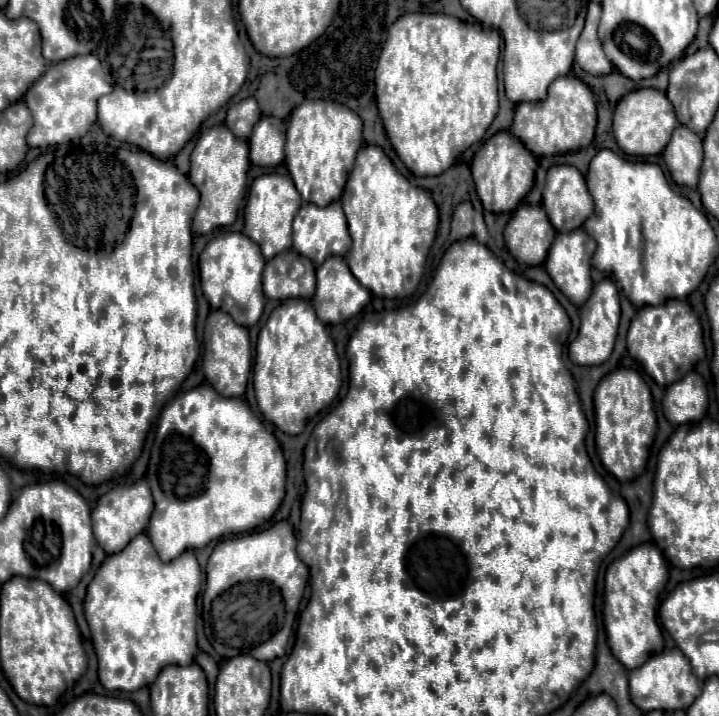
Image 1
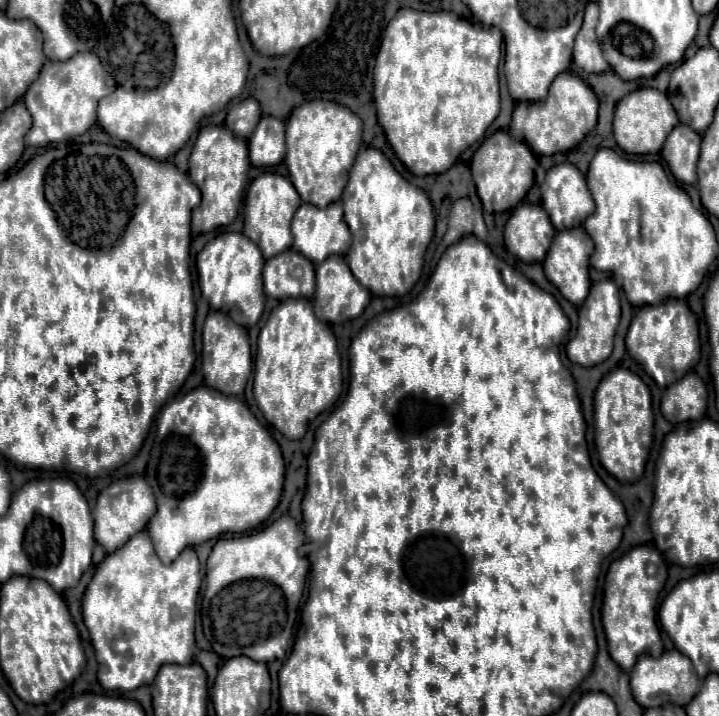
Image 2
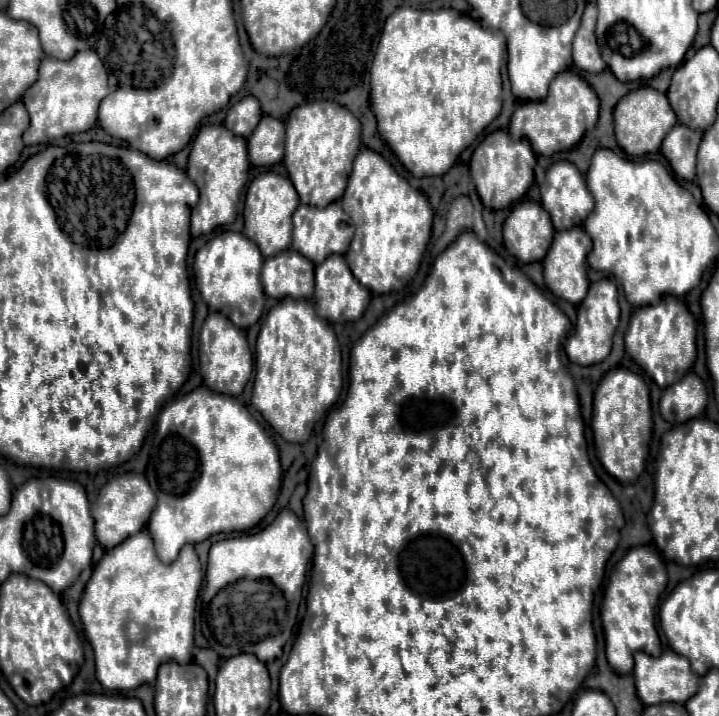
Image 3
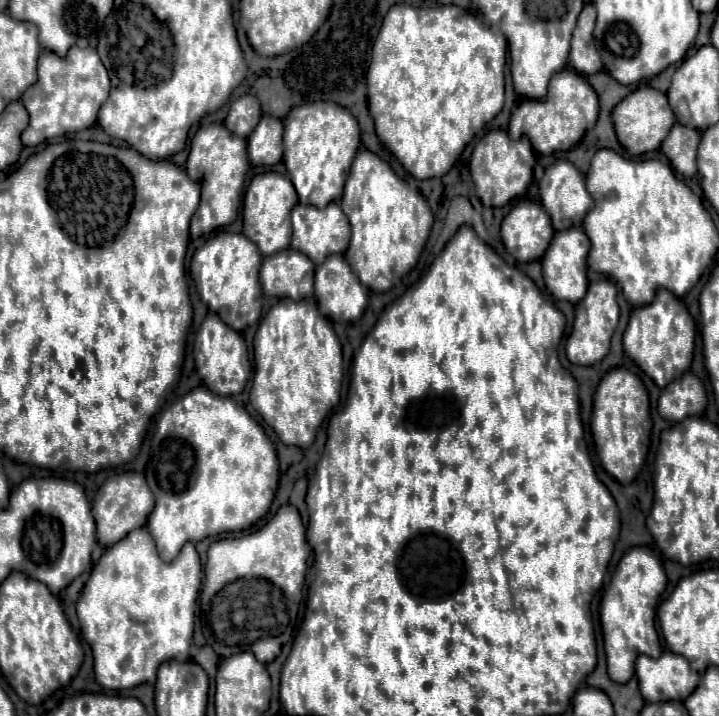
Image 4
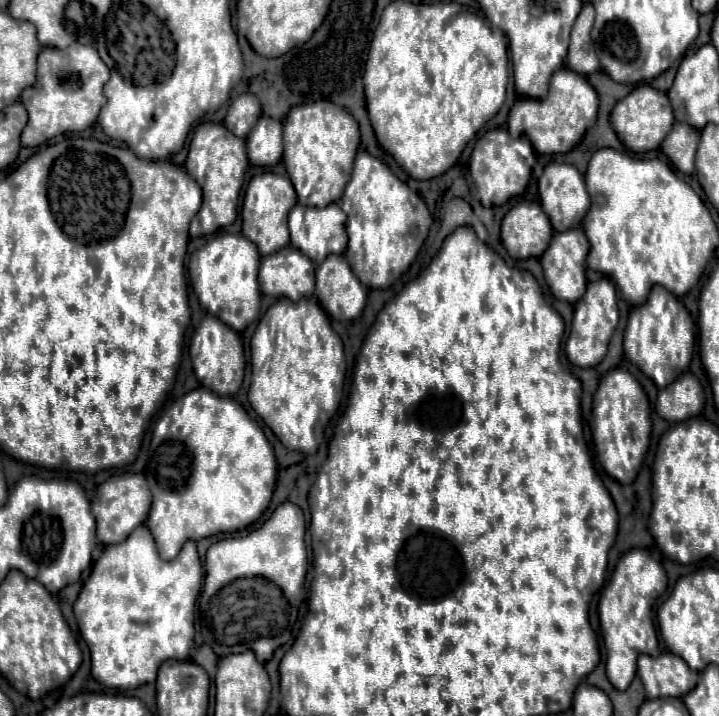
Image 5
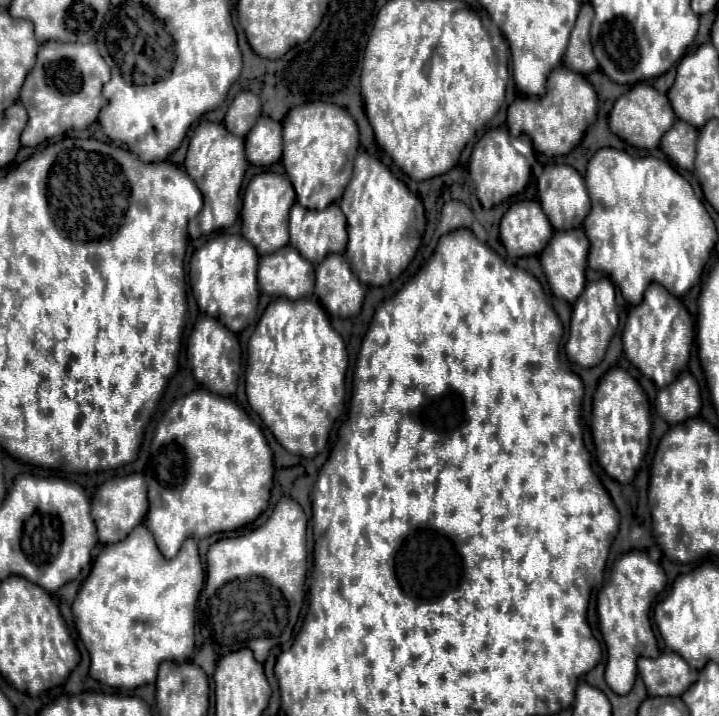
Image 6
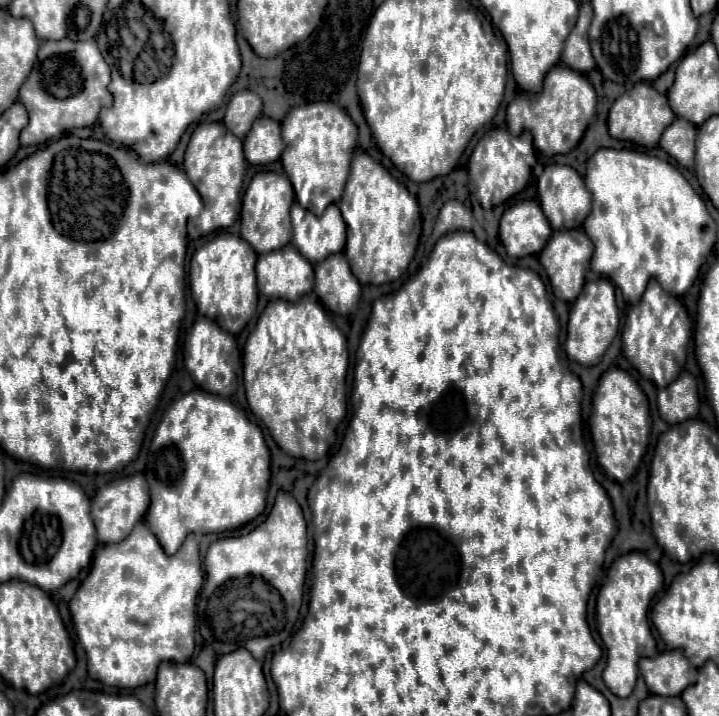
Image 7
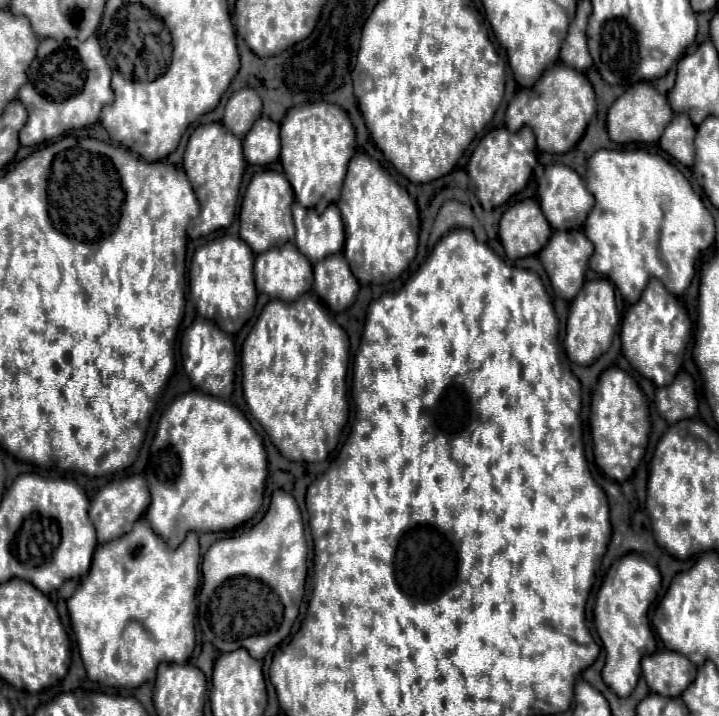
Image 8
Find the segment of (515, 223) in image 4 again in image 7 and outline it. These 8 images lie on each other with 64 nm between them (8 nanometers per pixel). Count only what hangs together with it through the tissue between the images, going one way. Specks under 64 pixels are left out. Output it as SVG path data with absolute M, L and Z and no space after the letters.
M536 200L510 206L500 220L500 240L510 258L538 254L548 242L552 228Z

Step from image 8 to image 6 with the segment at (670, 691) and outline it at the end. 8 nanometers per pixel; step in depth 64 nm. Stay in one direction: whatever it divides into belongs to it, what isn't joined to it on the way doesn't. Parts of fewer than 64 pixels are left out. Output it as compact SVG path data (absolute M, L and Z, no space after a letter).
M666 652L658 658L640 658L638 672L650 696L682 696L694 682L688 662L676 656L676 652Z

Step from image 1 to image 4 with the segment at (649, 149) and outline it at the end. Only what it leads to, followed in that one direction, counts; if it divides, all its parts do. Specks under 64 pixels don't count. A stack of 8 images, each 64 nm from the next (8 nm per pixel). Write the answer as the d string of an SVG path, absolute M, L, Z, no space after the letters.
M642 86L628 94L616 108L612 110L612 122L616 128L616 136L620 144L634 156L658 150L664 136L668 136L670 128L674 126L674 112L668 104L668 98L664 92L654 90L650 86Z

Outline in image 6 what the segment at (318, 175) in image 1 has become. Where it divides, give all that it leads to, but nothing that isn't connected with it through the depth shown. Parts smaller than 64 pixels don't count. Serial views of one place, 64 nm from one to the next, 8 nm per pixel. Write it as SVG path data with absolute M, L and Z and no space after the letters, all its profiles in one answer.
M310 102L292 108L282 120L284 154L282 164L296 190L298 204L320 210L342 198L352 176L352 162L358 150L358 126L354 118L336 104Z

